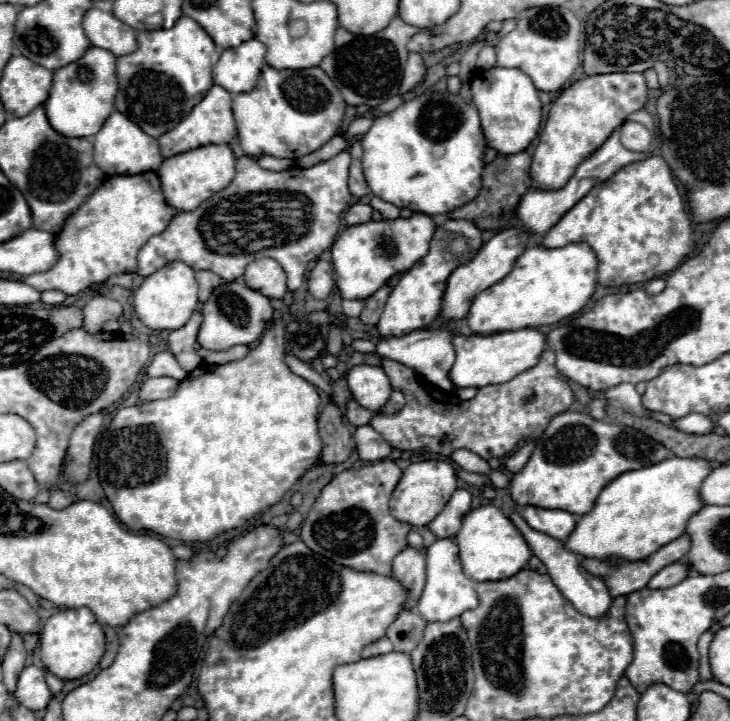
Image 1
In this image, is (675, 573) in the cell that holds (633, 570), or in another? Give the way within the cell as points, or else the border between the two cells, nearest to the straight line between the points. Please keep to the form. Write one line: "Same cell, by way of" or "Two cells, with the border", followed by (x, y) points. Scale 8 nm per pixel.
Two cells, with the border (648, 586), (650, 579), (658, 571), (676, 561), (685, 559)

